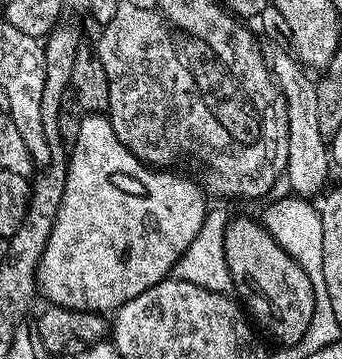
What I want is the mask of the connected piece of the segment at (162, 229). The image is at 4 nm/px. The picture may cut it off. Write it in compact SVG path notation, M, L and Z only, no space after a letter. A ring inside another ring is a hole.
M87 114L82 119L80 133L76 141L69 148L68 162L66 164L66 184L64 185L64 197L60 201L60 209L56 213L56 221L52 225L52 233L48 237L48 243L42 254L42 259L38 262L38 272L36 274L36 287L42 295L55 307L67 307L73 311L92 311L95 313L117 312L132 297L140 297L152 285L161 283L173 272L176 261L192 245L192 237L196 237L199 227L202 224L208 210L208 199L201 187L193 179L182 173L175 173L170 169L155 169L147 164L141 163L129 149L116 137L112 129L109 118L105 114Z

